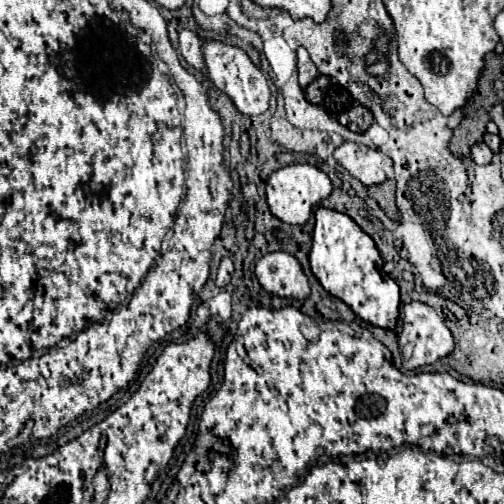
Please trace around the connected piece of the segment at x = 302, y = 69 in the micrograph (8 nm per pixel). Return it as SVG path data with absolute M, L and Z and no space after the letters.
M298 48L298 74L300 74L300 86L302 88L306 88L318 76L318 68L310 60L306 48Z

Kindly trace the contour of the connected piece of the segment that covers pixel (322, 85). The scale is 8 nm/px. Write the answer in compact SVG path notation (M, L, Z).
M318 76L308 88L306 88L306 100L312 102L312 104L320 104L322 98L324 98L324 90L328 88L330 80L328 76Z

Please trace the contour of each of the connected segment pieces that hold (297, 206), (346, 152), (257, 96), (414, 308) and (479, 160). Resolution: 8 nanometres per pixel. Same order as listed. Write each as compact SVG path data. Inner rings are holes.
M310 164L284 166L284 168L276 170L274 174L270 174L270 178L266 182L266 196L268 196L270 212L286 224L306 224L312 208L320 200L328 198L330 192L332 192L330 178L322 170L318 170L316 166L310 166Z
M344 142L336 148L334 158L364 186L382 184L386 180L386 154L358 142Z
M202 40L202 52L204 52L204 66L206 66L206 76L208 80L228 94L234 102L234 106L246 114L246 116L256 116L264 114L268 110L268 100L270 100L270 88L266 76L254 66L250 56L236 46L218 42L218 40Z
M410 302L404 306L404 328L400 334L400 352L404 354L402 366L406 370L414 370L426 364L434 364L436 360L448 356L454 350L454 338L452 332L446 328L444 320L424 302Z
M480 142L480 144L474 144L472 146L472 160L476 162L476 164L480 164L480 166L484 166L484 164L490 164L492 162L492 150L484 144L484 142Z

